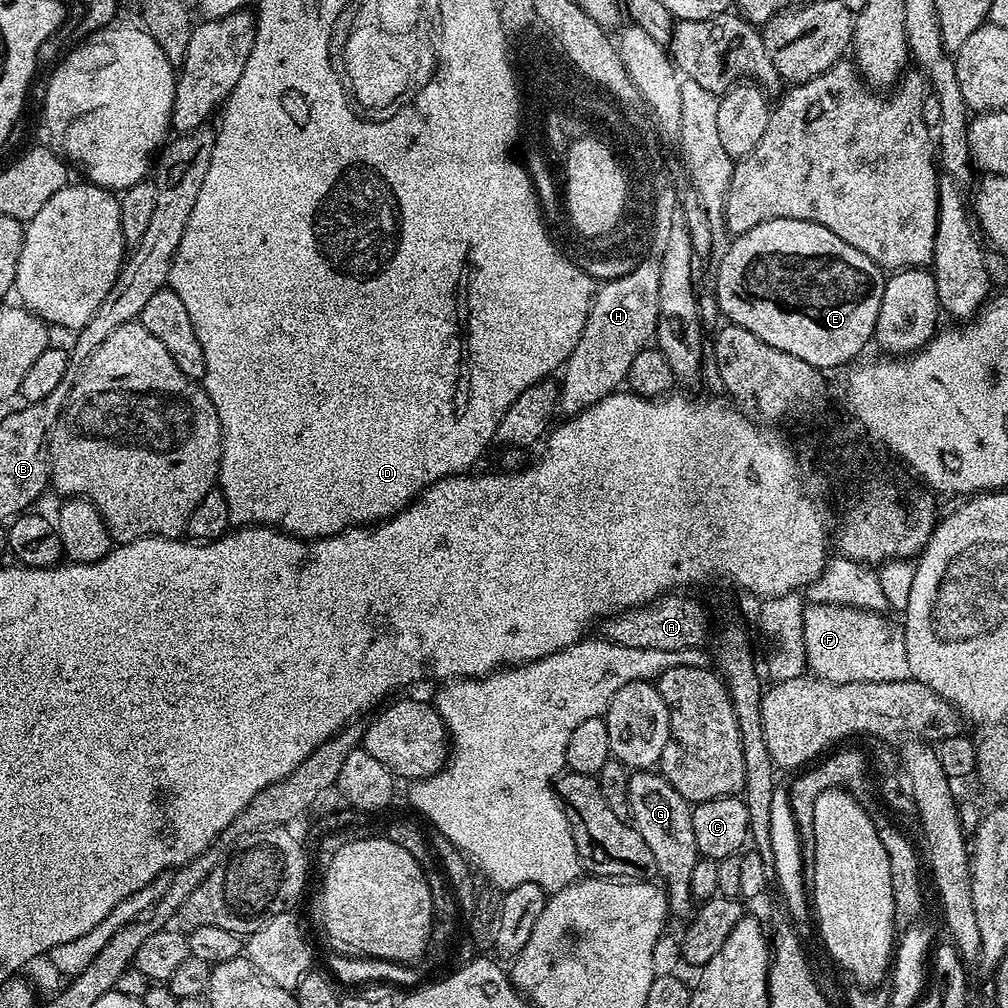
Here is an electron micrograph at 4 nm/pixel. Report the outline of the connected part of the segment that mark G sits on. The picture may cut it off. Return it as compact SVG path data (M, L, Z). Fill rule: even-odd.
M636 770L628 777L628 814L632 827L642 834L642 842L654 854L655 871L668 896L668 911L673 917L687 917L693 911L690 874L698 859L692 825L692 808L688 801L670 786L668 780L652 770Z

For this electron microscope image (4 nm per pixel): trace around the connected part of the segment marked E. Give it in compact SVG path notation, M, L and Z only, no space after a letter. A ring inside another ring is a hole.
M798 218L762 222L733 240L736 241L725 250L716 272L716 300L724 311L725 321L750 330L750 334L758 334L762 342L821 370L851 365L857 359L855 356L870 344L876 335L886 272L866 258L862 250L854 250L850 242L842 242L826 226Z

